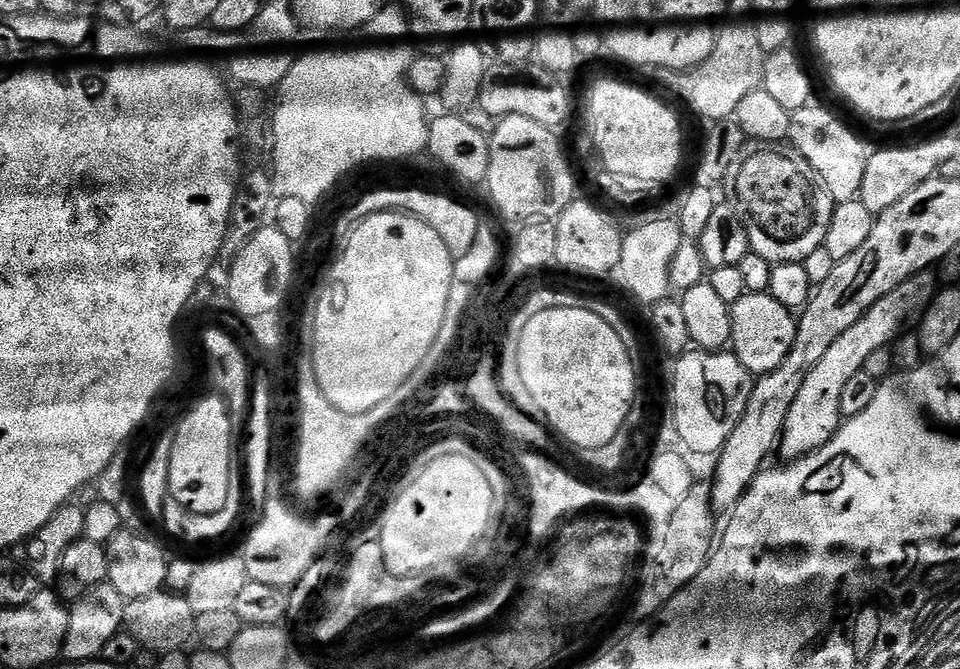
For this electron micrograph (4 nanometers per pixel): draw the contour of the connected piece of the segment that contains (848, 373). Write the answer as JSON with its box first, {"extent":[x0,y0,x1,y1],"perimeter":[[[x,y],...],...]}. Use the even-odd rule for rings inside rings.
{"extent":[778,271,938,462],"perimeter":[[[931,271],[919,272],[918,275],[910,277],[902,286],[890,290],[886,298],[874,302],[846,334],[842,334],[822,354],[822,359],[818,361],[818,366],[806,374],[806,382],[802,382],[802,390],[794,397],[794,403],[790,405],[790,414],[786,414],[784,429],[780,435],[778,453],[780,452],[781,461],[791,462],[801,460],[814,450],[826,446],[830,438],[839,430],[842,417],[838,410],[842,389],[846,386],[846,381],[854,374],[864,371],[866,358],[874,354],[874,350],[882,350],[895,345],[901,336],[911,333],[924,317],[925,310],[937,291],[938,283],[932,277]]]}

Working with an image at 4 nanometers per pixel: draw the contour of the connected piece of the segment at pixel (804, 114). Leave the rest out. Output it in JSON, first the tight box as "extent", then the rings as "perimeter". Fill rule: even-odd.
{"extent":[788,102,870,204],"perimeter":[[[813,102],[808,107],[800,108],[792,113],[788,140],[792,147],[798,150],[798,154],[802,154],[806,162],[810,162],[814,174],[820,179],[821,186],[832,195],[833,201],[836,204],[850,202],[857,199],[862,190],[862,178],[866,175],[866,162],[870,155],[870,148],[867,148],[830,109],[819,108],[818,104]]]}

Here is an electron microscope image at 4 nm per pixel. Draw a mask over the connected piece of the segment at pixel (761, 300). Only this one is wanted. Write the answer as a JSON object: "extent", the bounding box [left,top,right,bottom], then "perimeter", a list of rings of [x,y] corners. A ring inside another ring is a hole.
{"extent":[731,292,796,377],"perimeter":[[[745,292],[732,309],[732,343],[731,351],[738,362],[753,377],[765,376],[767,372],[778,370],[782,362],[786,362],[786,354],[790,354],[790,346],[794,346],[796,337],[796,321],[793,309],[782,306],[782,302],[774,302],[767,292]]]}

